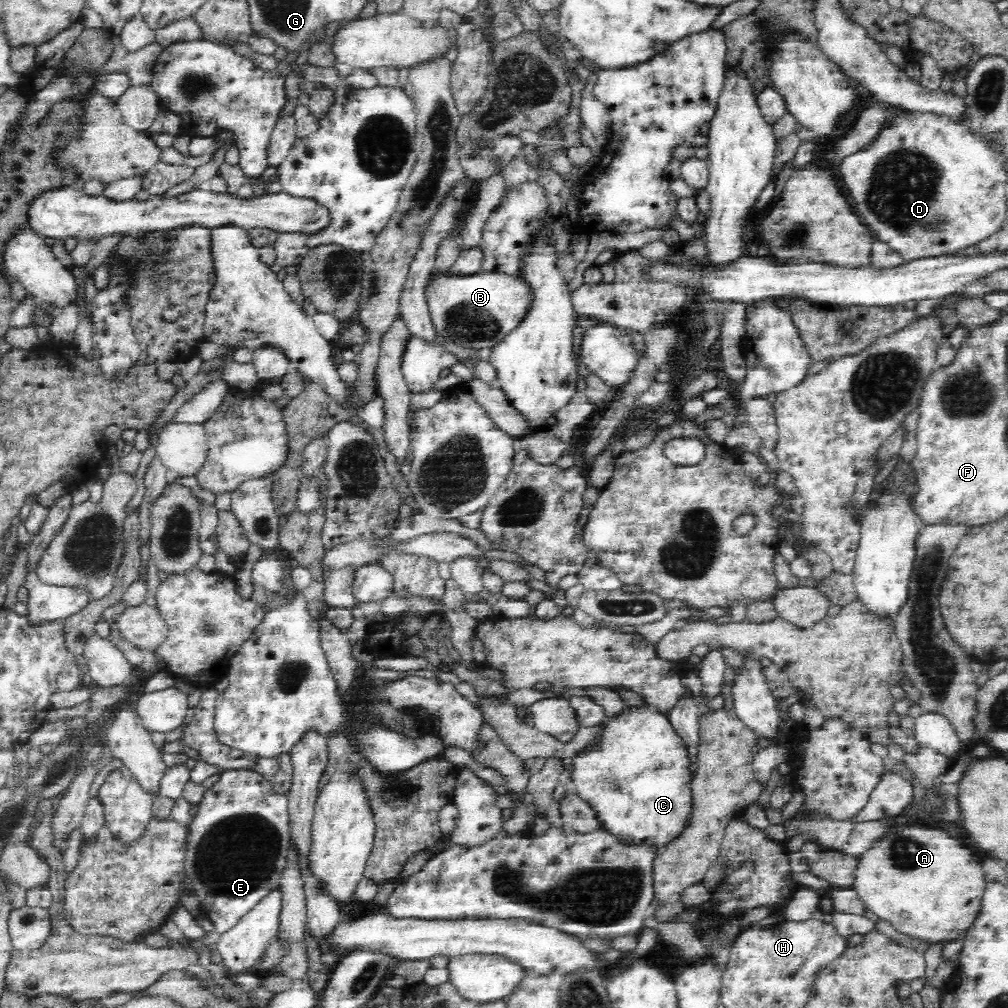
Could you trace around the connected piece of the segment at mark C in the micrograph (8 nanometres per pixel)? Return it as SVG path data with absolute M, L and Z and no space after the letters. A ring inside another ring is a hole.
M650 704L624 706L612 717L605 718L604 726L570 764L571 784L574 792L597 813L602 828L622 841L648 843L658 850L676 838L688 820L692 810L690 761L685 743L678 737L668 717Z

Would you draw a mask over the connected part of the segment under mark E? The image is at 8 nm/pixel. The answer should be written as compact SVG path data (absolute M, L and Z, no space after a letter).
M245 769L222 772L218 782L205 790L198 807L198 813L188 828L183 871L198 897L200 910L206 912L206 918L214 926L213 931L206 932L201 939L192 942L194 946L204 949L216 946L218 936L214 938L215 932L220 935L228 932L262 898L278 889L288 864L290 820L286 795L274 793L266 778L258 772Z

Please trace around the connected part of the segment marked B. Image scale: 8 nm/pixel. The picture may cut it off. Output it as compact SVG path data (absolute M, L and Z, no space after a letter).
M448 272L426 288L427 306L438 340L448 338L454 345L480 351L494 349L528 316L535 292L529 282L501 273L477 273L468 277L450 277Z

